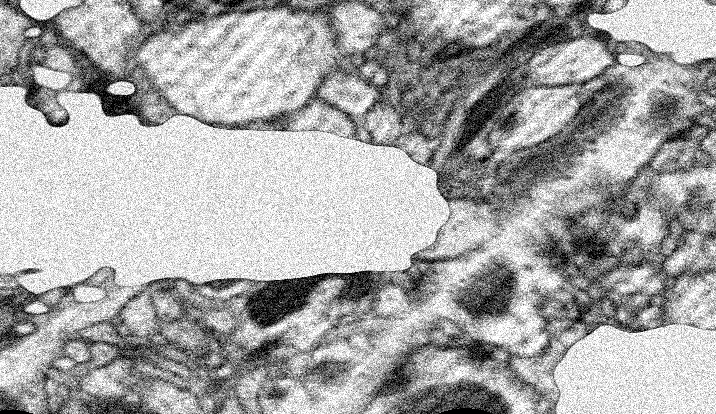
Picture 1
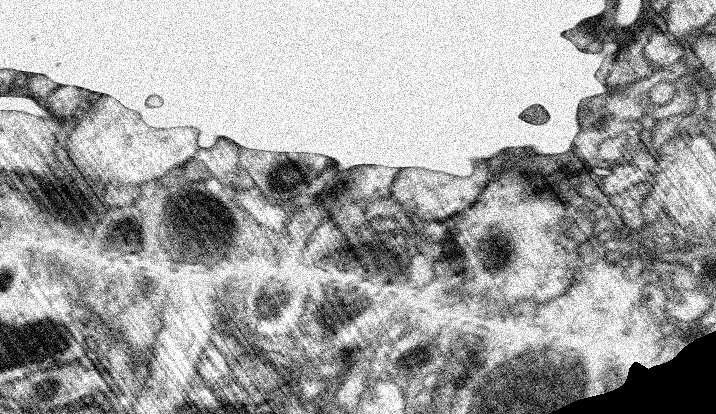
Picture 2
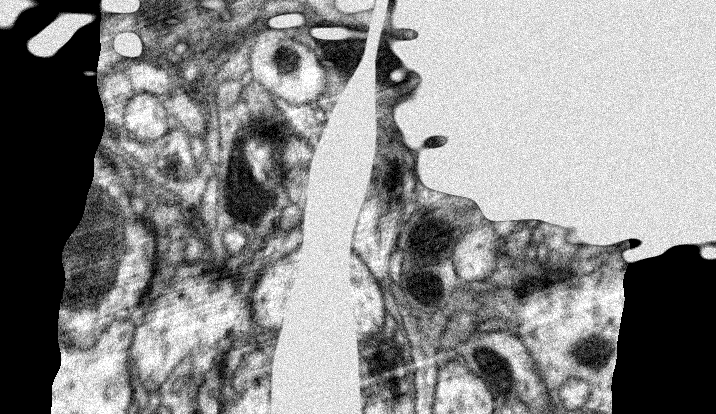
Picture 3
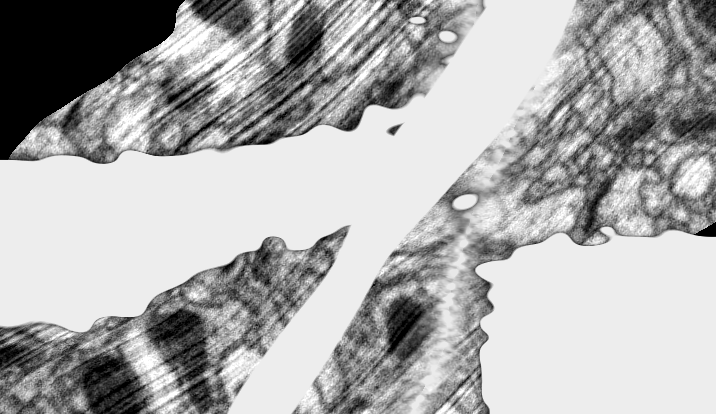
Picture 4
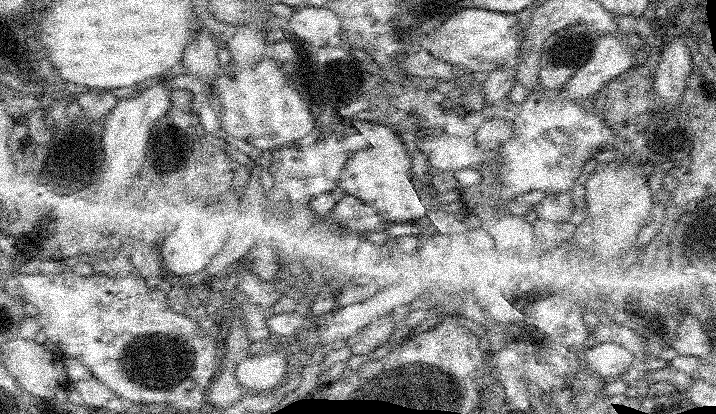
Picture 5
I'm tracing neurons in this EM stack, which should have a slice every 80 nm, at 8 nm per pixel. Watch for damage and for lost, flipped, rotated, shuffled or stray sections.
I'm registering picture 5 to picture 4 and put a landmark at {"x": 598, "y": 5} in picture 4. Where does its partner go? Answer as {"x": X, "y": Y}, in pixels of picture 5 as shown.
{"x": 623, "y": 153}

